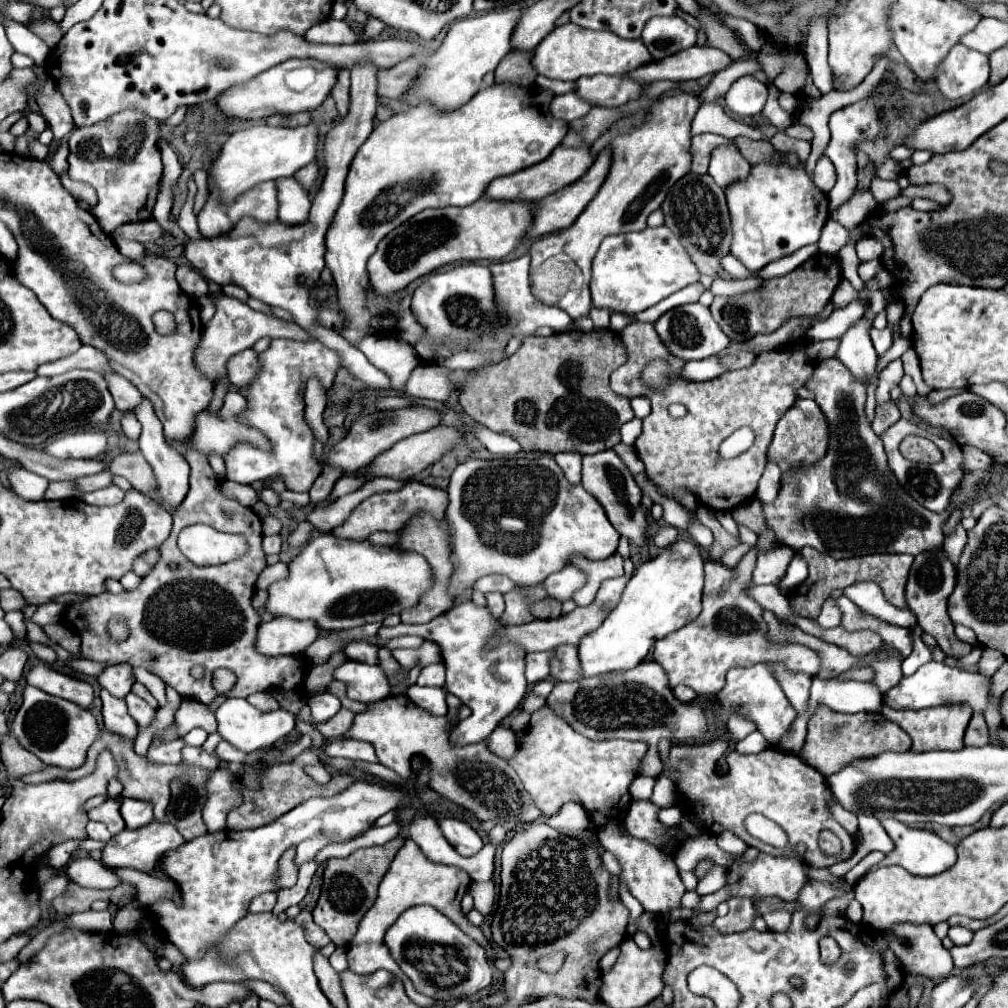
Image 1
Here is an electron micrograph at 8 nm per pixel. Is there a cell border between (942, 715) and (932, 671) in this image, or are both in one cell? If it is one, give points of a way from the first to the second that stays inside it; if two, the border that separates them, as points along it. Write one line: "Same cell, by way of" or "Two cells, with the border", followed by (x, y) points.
Two cells, with the border (884, 705), (894, 708), (895, 710), (922, 710), (942, 705), (966, 704), (971, 706), (972, 713)

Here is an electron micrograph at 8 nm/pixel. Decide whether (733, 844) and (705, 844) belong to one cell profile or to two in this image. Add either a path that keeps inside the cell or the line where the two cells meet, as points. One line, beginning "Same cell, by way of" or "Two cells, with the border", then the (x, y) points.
Two cells, with the border (716, 836), (717, 846), (719, 846), (721, 850), (724, 850), (725, 852), (732, 854), (733, 858)

